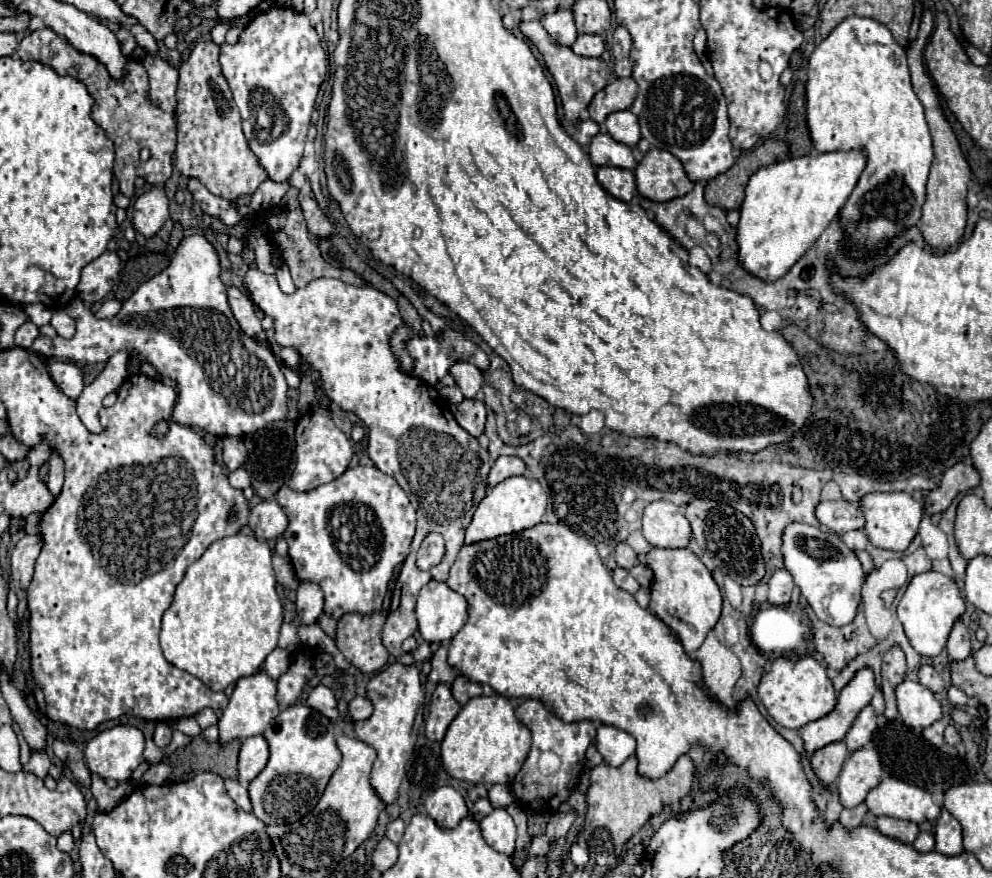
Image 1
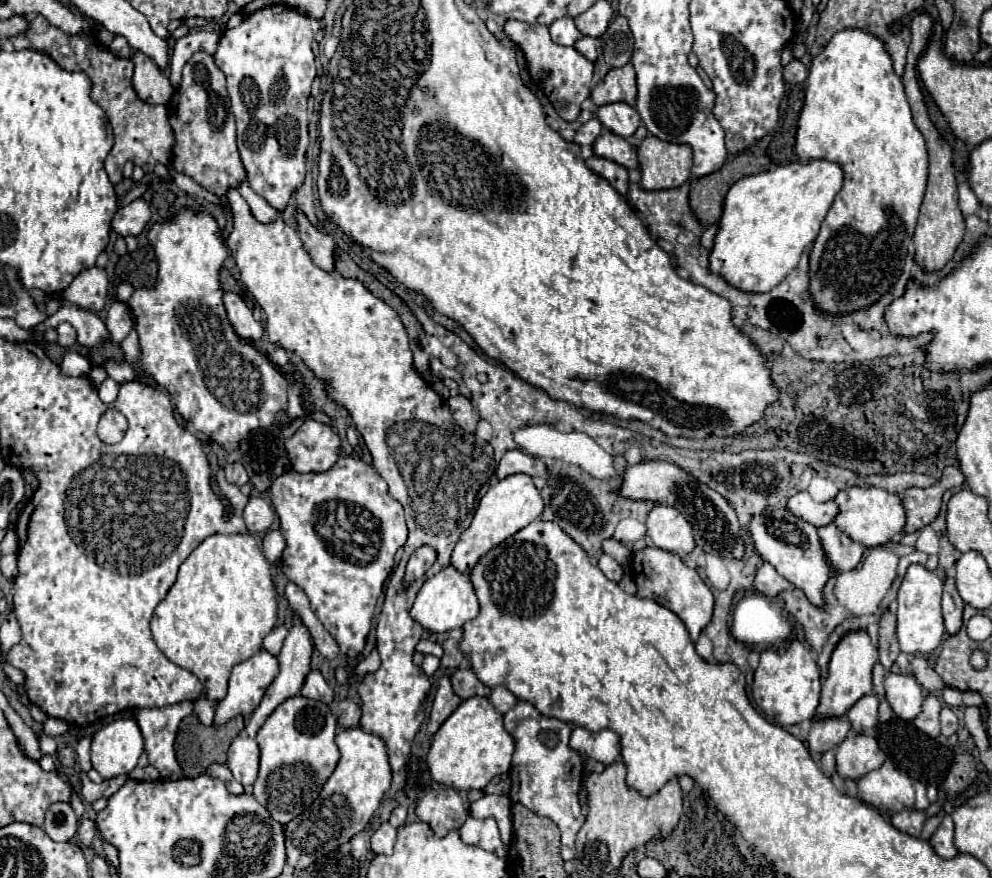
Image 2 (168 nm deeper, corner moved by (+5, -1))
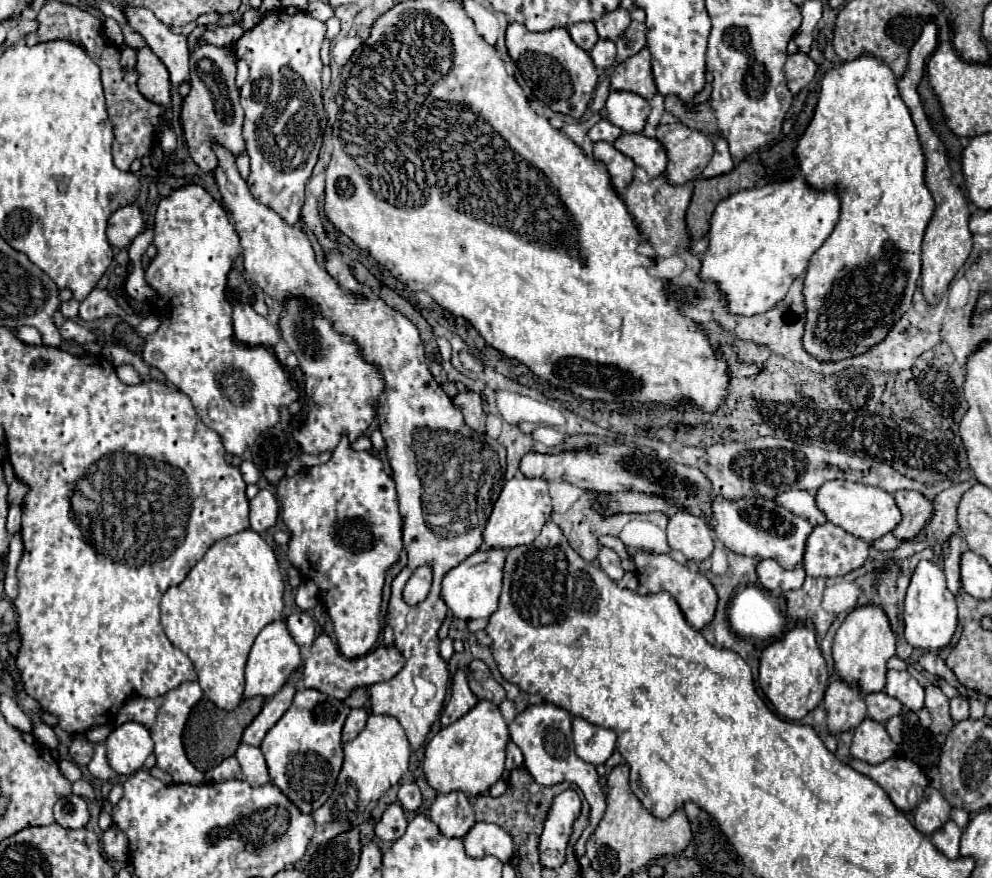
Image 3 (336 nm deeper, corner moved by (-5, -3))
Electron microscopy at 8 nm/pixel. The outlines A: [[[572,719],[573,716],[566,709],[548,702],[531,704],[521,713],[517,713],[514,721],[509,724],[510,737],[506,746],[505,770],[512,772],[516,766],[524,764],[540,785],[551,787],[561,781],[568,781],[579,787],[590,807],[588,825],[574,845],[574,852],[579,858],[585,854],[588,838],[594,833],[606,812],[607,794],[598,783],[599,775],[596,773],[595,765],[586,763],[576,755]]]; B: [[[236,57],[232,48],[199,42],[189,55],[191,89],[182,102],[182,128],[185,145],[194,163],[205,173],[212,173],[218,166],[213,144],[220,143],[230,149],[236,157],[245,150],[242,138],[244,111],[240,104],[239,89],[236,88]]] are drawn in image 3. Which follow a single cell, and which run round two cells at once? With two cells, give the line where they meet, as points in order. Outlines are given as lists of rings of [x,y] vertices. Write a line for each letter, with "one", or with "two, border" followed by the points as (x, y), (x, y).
A: two, border (509, 740), (520, 750), (523, 763)
B: one

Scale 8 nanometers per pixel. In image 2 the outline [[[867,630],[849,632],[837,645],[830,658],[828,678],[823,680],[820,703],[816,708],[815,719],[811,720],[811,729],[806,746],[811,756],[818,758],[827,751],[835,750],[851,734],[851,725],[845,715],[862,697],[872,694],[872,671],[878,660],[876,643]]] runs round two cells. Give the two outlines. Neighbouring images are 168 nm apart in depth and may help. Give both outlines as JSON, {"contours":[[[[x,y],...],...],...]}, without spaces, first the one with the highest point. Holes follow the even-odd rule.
{"contours":[[[[855,630],[849,632],[837,645],[830,658],[828,678],[823,680],[820,703],[816,708],[815,719],[821,718],[845,718],[847,711],[851,709],[862,697],[872,694],[872,671],[878,660],[876,643],[867,630]]],[[[821,718],[811,722],[806,746],[811,756],[816,758],[827,751],[835,750],[852,733],[847,718]]]]}

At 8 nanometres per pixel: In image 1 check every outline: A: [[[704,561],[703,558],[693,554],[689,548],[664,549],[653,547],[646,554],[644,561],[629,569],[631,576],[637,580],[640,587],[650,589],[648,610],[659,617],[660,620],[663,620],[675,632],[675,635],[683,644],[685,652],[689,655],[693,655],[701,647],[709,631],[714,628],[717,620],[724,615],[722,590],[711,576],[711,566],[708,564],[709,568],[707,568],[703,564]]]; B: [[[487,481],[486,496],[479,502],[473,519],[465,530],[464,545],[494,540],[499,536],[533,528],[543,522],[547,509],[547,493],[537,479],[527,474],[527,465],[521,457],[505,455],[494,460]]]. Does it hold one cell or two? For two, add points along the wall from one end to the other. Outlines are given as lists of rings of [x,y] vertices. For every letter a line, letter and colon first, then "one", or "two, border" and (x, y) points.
A: two, border (644, 561), (645, 565), (652, 572), (650, 588)
B: two, border (526, 474), (507, 477), (488, 487)

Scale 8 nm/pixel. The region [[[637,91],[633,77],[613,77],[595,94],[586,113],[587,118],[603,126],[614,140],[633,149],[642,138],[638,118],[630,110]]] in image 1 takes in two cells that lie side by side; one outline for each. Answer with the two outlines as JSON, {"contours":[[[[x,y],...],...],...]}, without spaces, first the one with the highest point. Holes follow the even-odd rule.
{"contours":[[[[633,77],[611,78],[591,100],[586,113],[587,118],[603,126],[611,112],[631,109],[637,91],[638,85]]],[[[631,110],[611,112],[604,122],[603,130],[608,132],[617,142],[627,144],[633,149],[642,138],[638,118]]]]}

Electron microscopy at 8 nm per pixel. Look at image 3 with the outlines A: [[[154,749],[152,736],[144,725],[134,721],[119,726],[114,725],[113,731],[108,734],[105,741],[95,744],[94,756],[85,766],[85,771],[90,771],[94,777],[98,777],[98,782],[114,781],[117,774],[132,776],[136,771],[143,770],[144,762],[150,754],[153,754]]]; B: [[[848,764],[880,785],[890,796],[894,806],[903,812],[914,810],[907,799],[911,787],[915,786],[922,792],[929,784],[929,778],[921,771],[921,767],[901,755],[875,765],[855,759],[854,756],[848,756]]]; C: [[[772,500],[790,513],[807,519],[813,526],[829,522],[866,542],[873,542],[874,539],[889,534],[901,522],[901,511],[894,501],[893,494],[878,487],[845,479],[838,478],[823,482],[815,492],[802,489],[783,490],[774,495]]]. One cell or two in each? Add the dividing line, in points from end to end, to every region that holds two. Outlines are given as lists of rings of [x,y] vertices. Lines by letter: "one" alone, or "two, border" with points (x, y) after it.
A: two, border (105, 741), (105, 756), (109, 766), (117, 773)
B: one
C: two, border (815, 492), (813, 494), (815, 506), (825, 516), (826, 521)

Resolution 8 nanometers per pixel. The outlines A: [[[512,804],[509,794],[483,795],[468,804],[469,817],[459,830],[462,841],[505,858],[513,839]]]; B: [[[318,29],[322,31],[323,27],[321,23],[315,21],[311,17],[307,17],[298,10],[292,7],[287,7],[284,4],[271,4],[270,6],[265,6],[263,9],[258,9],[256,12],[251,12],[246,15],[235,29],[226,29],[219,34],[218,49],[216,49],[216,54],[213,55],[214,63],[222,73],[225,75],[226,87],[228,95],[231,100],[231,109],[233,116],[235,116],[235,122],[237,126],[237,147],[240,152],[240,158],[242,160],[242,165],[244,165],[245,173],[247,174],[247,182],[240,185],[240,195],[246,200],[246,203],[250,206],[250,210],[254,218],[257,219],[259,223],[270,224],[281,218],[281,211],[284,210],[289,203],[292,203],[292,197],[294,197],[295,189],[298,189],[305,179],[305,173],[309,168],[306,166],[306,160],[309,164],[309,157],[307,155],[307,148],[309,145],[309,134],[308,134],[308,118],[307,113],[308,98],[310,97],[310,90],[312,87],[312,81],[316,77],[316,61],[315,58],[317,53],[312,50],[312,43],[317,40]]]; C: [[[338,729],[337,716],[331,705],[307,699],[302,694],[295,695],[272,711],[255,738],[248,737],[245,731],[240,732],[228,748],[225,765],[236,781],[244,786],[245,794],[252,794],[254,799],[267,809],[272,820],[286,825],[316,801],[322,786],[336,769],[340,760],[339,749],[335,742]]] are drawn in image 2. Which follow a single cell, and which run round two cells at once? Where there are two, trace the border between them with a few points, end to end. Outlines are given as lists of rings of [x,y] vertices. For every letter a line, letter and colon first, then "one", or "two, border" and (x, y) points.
A: two, border (469, 816), (491, 816), (498, 824), (499, 835), (507, 849)
B: two, border (247, 182), (249, 186), (280, 211)
C: two, border (255, 738), (259, 747), (259, 765), (257, 776), (252, 783), (252, 793)

